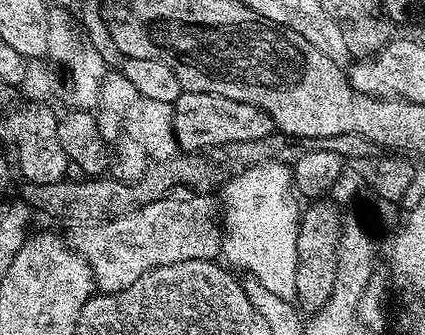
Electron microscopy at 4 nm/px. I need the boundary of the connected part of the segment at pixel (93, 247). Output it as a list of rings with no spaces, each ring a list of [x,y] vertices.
[[[185,193],[183,196],[169,196],[162,200],[154,200],[154,204],[140,206],[126,216],[118,216],[118,220],[94,222],[90,226],[80,226],[77,234],[70,238],[71,245],[77,254],[86,260],[92,278],[96,282],[96,290],[105,294],[122,292],[138,280],[146,272],[159,266],[169,266],[175,262],[186,260],[216,260],[222,254],[222,210],[212,194]]]

